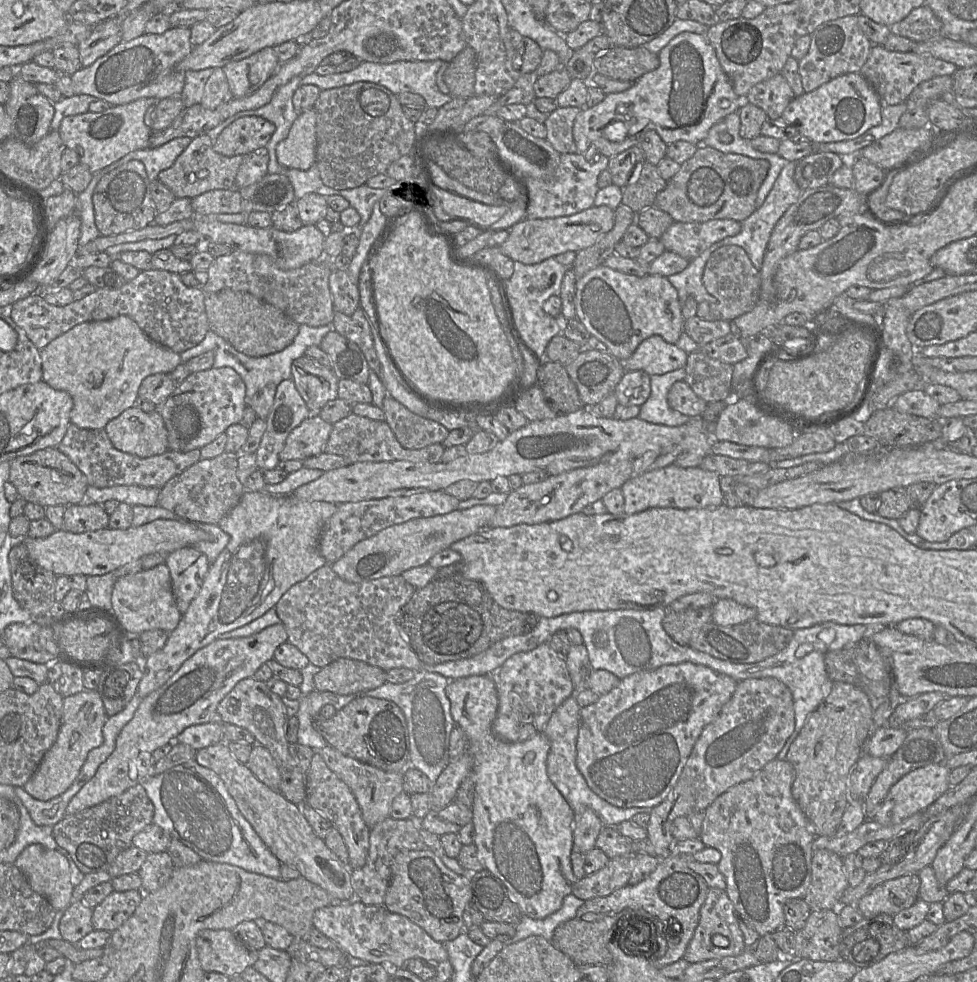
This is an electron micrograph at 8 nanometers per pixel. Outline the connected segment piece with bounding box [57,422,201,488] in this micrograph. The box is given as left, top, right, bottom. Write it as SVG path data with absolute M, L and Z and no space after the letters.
M71 422L57 448L82 471L89 485L98 488L115 485L162 488L171 478L201 459L200 449L193 449L187 452L168 449L163 454L141 458L116 449L109 439L105 428L79 428Z

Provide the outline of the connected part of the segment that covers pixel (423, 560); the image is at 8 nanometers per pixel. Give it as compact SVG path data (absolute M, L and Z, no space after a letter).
M476 505L443 515L416 518L390 526L361 540L339 560L329 565L342 580L350 583L401 575L406 570L427 564L436 553L448 549L452 543L487 529L496 509L497 507L493 505Z

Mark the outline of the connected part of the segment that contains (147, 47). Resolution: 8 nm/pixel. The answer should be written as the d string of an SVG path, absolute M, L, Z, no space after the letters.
M172 27L162 34L144 33L131 41L120 42L92 65L71 75L75 95L91 95L112 106L140 98L161 100L180 96L185 72L177 70L177 64L192 51L190 35L190 28Z

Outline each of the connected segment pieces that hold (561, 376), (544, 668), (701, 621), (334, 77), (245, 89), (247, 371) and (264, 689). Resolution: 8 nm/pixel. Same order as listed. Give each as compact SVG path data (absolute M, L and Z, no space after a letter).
M544 360L537 385L542 389L548 405L557 414L568 414L585 407L566 367L559 362Z
M547 642L530 651L512 655L493 674L493 678L498 694L498 709L492 729L499 739L510 743L523 742L543 732L554 711L574 692L565 657L558 654Z
M711 607L675 611L666 610L662 621L668 636L682 646L689 646L689 642L704 625L712 622Z
M443 60L433 61L398 61L391 64L362 62L357 68L349 72L340 72L325 76L316 73L308 74L301 78L301 85L315 85L321 91L351 85L356 82L372 82L389 89L394 95L402 92L418 94L425 99L427 107L439 109L450 102L452 96L443 94L436 83L436 74L444 64Z
M265 47L247 58L228 63L222 69L233 98L242 98L258 90L279 66L274 47Z
M305 324L299 325L298 334L291 345L280 352L262 357L250 357L237 351L229 342L217 335L215 332L209 330L199 344L180 353L181 362L186 363L193 357L196 357L207 351L213 351L215 353L215 357L212 367L232 367L243 379L246 385L246 397L248 405L248 400L251 399L259 389L265 386L278 386L283 380L291 379L291 365L293 361L305 355L305 350L308 347L313 345L320 346L324 336L332 329L332 325L324 325L320 327L311 327Z
M253 677L244 678L221 700L217 707L217 718L223 724L234 724L247 729L254 736L256 744L265 747L275 760L281 776L278 790L296 805L305 803L306 776L289 753L289 742L286 738L288 716L282 697L273 693L264 681Z

